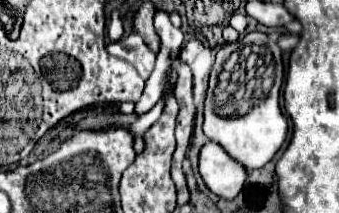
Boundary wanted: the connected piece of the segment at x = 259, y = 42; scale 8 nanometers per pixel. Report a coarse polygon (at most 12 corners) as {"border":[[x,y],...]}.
{"border":[[281,48],[217,52],[203,132],[249,170],[287,138]]}

